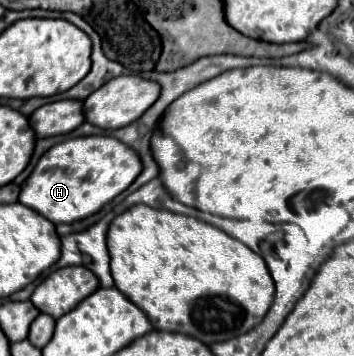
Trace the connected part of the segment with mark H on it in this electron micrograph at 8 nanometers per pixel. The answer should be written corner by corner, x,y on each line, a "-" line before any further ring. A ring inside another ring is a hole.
109,135
67,139
51,147
21,185
19,201
47,217
51,223
73,223
97,213
105,203
123,193
143,171
139,153

